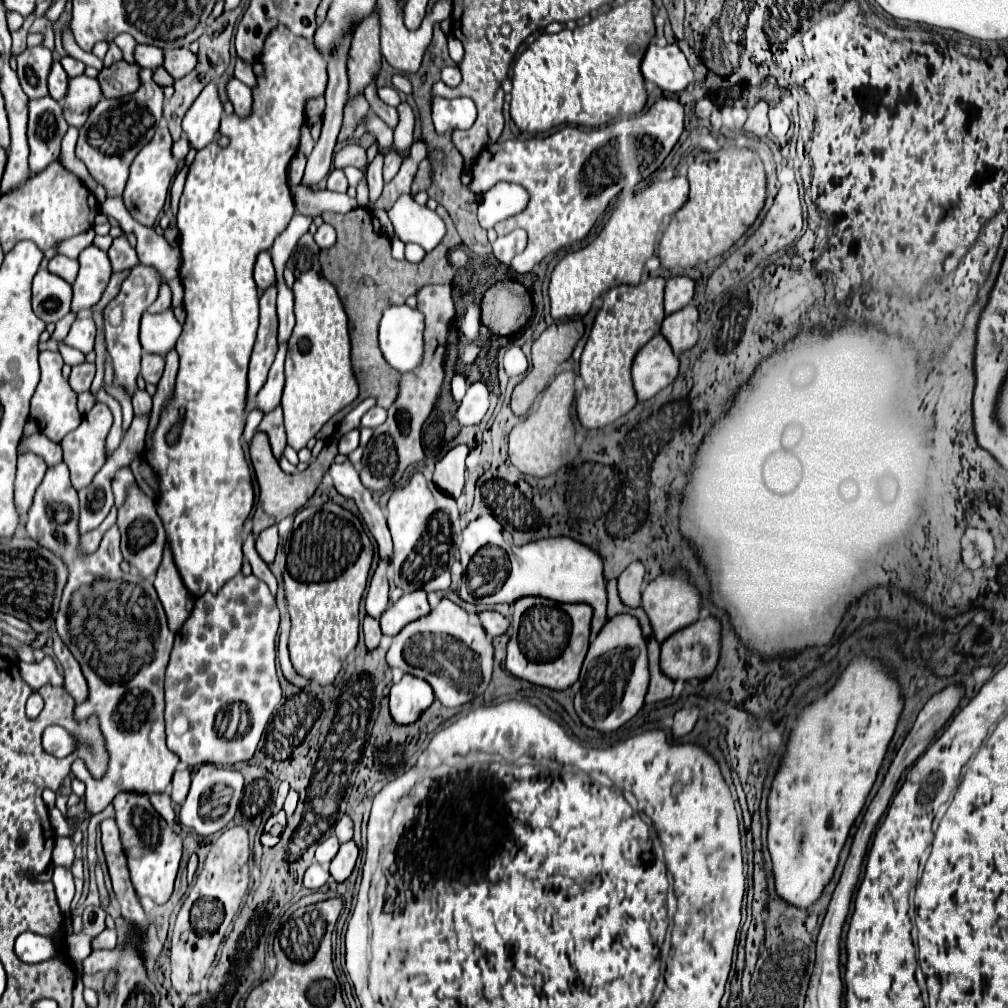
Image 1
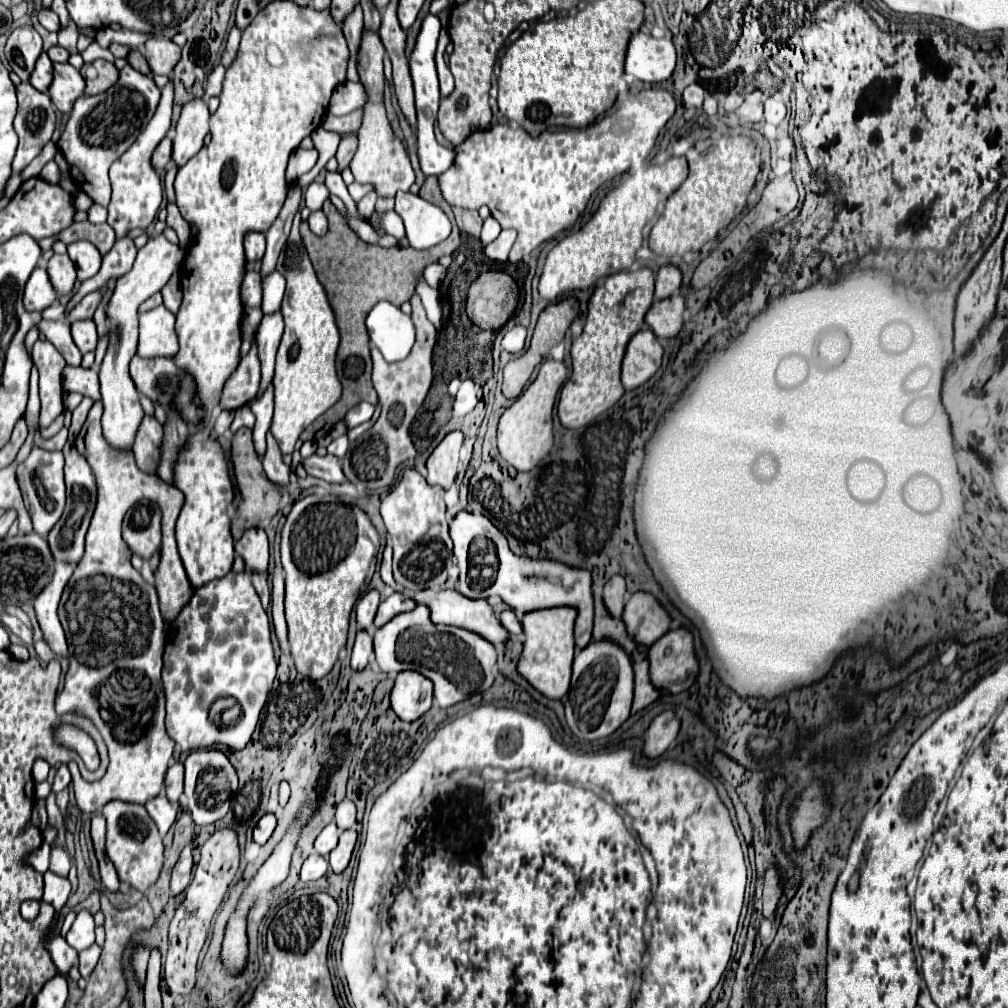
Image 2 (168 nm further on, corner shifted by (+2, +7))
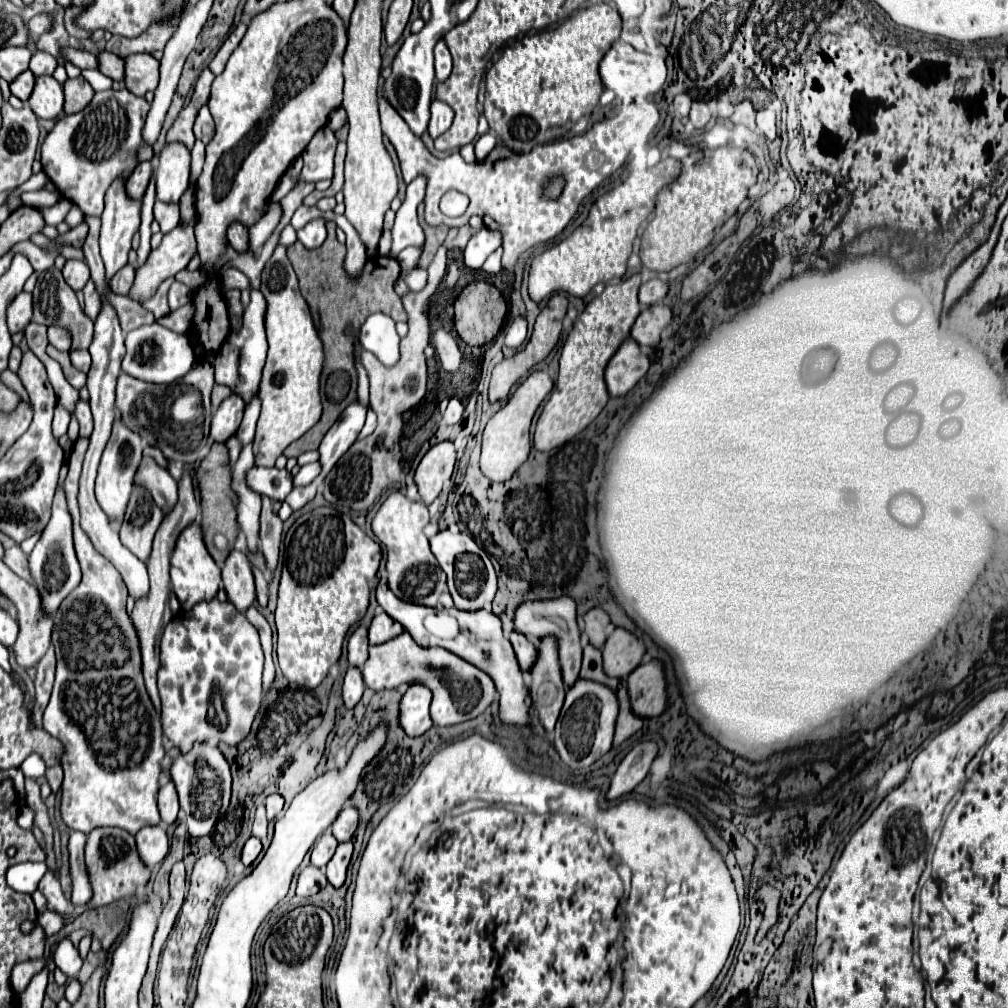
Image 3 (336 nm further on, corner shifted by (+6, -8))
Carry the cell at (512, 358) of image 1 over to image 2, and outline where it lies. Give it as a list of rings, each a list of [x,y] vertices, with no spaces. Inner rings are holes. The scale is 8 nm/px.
[[[514,325],[502,339],[502,347],[510,353],[518,353],[524,347],[526,341],[526,327],[524,325]]]

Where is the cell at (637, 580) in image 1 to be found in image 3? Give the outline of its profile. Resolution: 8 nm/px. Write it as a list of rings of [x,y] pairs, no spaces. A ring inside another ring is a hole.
[[[600,606],[598,608],[592,608],[586,612],[584,616],[584,622],[586,622],[586,634],[590,638],[590,642],[596,646],[596,648],[602,648],[604,642],[606,642],[606,630],[610,626],[610,616],[606,610],[602,610]]]

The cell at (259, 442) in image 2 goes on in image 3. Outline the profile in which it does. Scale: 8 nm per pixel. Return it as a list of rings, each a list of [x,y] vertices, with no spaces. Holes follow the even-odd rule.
[[[250,442],[242,448],[240,458],[232,470],[232,488],[240,496],[238,524],[240,524],[240,532],[246,534],[250,552],[254,552],[258,548],[258,518],[260,518],[260,494],[256,494],[246,482],[246,474],[254,466],[256,466],[254,464],[254,450],[252,450],[252,442]]]

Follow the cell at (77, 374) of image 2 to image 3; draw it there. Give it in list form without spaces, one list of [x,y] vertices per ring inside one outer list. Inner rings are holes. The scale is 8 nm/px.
[[[78,400],[74,406],[74,416],[80,422],[80,436],[90,436],[92,434],[92,412],[90,412],[90,404],[86,400]]]

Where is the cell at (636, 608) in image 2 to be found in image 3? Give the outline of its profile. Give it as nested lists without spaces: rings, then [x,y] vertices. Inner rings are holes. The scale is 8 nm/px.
[[[614,628],[604,646],[604,670],[610,676],[624,678],[640,664],[644,654],[646,646],[636,634],[624,628]]]

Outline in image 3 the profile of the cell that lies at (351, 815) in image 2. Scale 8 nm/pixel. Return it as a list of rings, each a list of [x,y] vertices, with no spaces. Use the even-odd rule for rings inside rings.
[[[346,804],[346,806],[340,810],[340,814],[338,814],[338,818],[334,820],[334,824],[332,824],[334,838],[336,838],[338,842],[348,842],[348,840],[352,838],[354,830],[356,830],[356,824],[358,824],[358,812],[356,812],[354,806]]]

